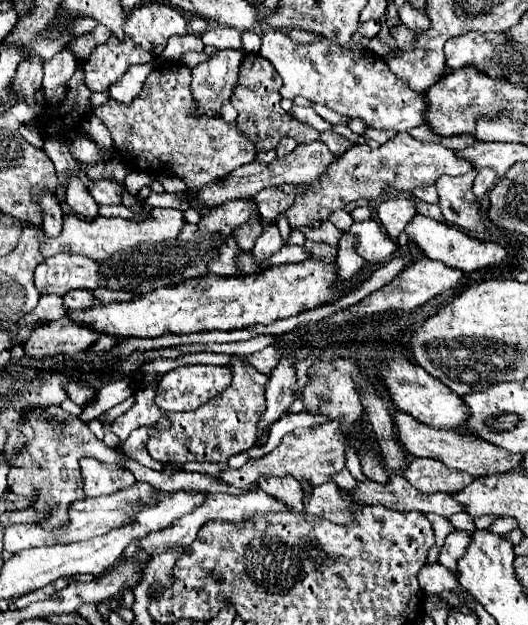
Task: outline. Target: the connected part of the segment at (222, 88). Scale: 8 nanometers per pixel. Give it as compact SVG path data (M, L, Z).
M224 49L192 69L190 91L196 119L220 115L224 101L230 101L238 85L242 57L244 51L240 49Z

